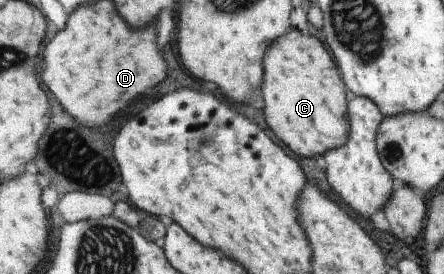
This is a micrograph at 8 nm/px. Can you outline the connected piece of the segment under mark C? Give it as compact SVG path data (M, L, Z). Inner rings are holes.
M299 29L292 30L285 38L269 47L265 56L265 76L262 83L263 109L266 124L274 134L298 156L315 158L324 156L333 148L341 148L349 142L351 118L348 101L350 93L343 82L340 70L331 58L329 50L315 36L305 36Z

